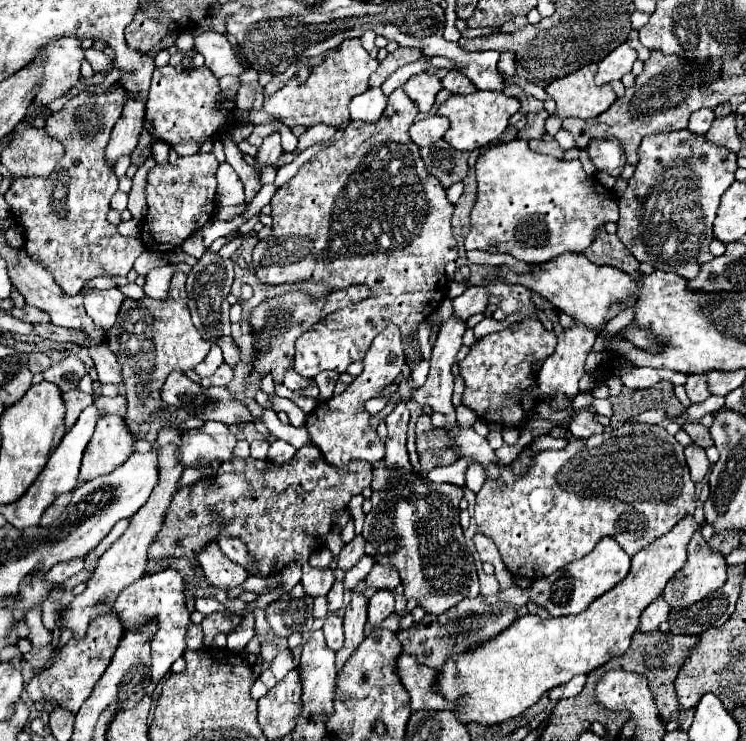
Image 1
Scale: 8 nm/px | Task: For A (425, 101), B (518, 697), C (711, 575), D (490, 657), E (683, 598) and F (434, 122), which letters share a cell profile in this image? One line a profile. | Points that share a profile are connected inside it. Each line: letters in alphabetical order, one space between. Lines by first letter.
A
B D
C E
F

